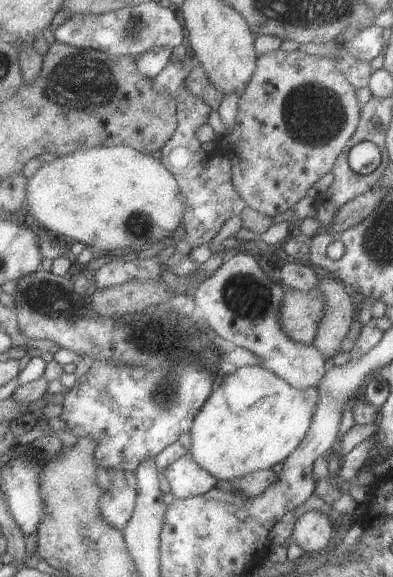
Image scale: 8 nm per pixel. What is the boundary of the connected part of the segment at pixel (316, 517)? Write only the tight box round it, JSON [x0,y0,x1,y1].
[291,511,334,553]

